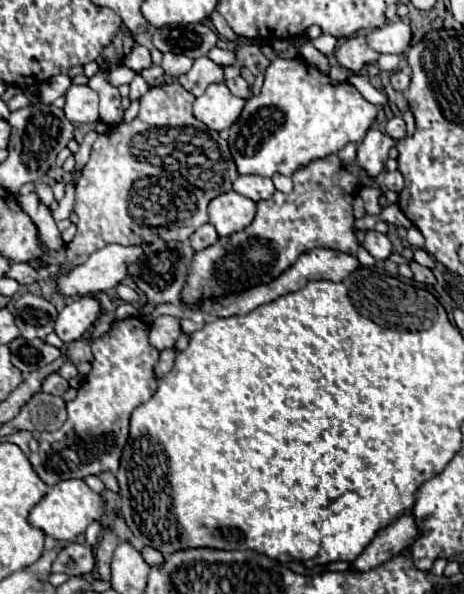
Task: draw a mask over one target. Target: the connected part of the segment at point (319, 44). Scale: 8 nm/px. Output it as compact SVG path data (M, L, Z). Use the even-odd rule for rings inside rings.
M319 35L317 39L313 39L313 45L321 51L321 53L325 53L325 55L331 55L333 51L335 51L335 37L333 35Z

